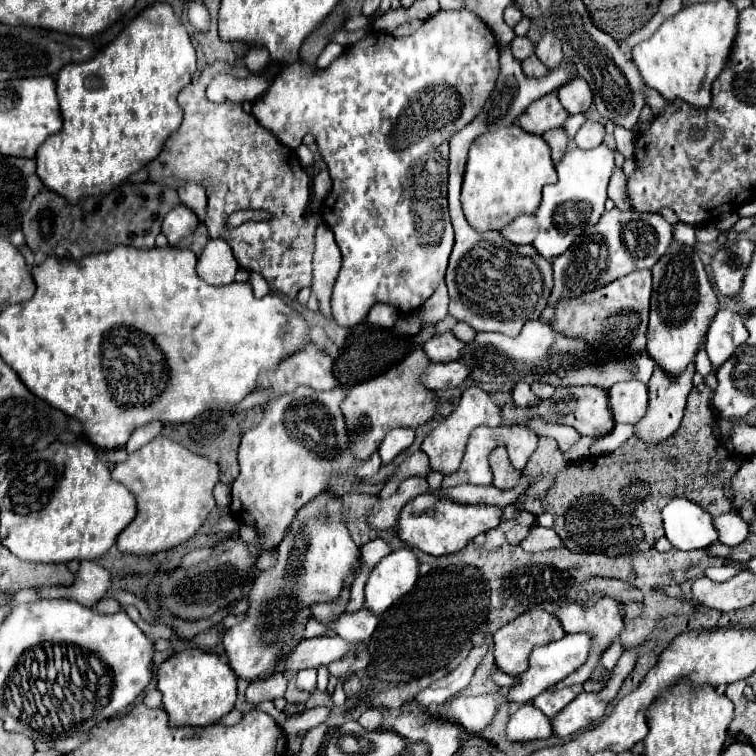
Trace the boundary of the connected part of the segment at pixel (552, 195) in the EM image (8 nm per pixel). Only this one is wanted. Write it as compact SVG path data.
M605 145L587 151L571 147L555 165L559 181L543 187L543 199L535 211L539 233L533 241L533 247L539 251L539 255L543 255L545 259L555 259L563 255L587 227L595 225L601 219L607 201L609 177L615 167L613 155L615 151Z

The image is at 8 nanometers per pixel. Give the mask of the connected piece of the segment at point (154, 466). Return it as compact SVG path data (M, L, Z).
M161 435L131 453L125 463L115 465L111 475L137 499L137 517L117 539L117 547L123 553L155 555L185 543L199 531L205 517L215 507L213 487L219 481L217 463L195 455L187 447Z

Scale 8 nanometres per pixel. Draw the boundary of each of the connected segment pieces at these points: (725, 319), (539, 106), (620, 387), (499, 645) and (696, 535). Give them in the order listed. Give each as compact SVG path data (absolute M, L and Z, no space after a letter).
M721 309L709 325L705 343L705 351L711 359L713 369L719 369L735 353L735 349L741 343L745 343L745 339L747 339L747 329L743 325L741 315L735 311Z
M549 93L537 99L537 103L531 103L525 109L525 113L517 117L517 125L527 133L543 135L549 129L563 127L565 119L567 119L567 111L561 107L557 93Z
M641 381L615 383L609 389L609 405L617 423L635 425L639 419L645 417L647 401L649 401L647 385L643 385Z
M541 609L527 611L527 613L519 615L515 621L501 627L493 635L493 639L495 639L495 665L507 675L513 675L513 677L521 675L527 669L527 659L529 659L529 653L531 653L533 647L549 645L549 643L553 643L557 639L563 639L563 637L565 637L565 629L555 615L545 613Z
M671 499L663 511L665 537L675 549L691 551L705 549L717 541L717 531L711 523L711 515L689 499Z

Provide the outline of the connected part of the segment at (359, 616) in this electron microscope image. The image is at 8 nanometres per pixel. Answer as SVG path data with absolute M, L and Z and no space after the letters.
M361 609L351 615L341 615L337 621L331 623L333 631L341 635L343 639L353 639L353 641L369 641L377 627L377 617L371 615L367 609Z

